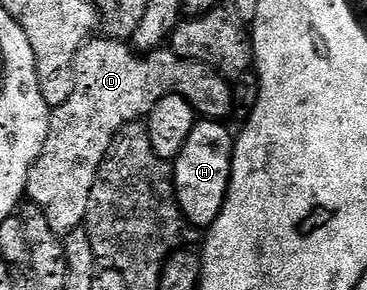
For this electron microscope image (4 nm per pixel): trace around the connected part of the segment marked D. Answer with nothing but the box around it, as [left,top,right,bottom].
[25,36,233,236]

